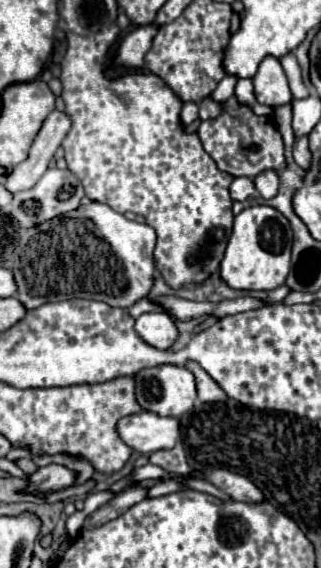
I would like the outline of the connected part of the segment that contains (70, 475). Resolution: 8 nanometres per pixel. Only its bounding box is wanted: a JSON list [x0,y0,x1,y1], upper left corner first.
[29,464,77,494]

